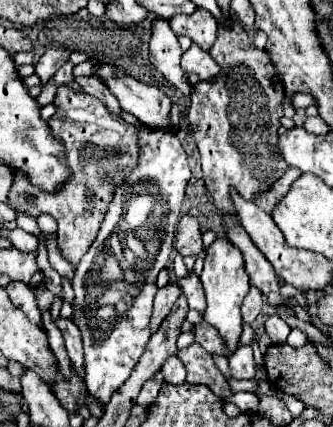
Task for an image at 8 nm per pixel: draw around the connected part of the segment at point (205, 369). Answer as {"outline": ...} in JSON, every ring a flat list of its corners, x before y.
{"outline":[[192,343,188,349,178,351,178,357,180,357,180,361,184,363,184,367,188,371,188,375,186,375,188,383,206,385,206,387,210,387,214,391,216,397,220,397,224,401,232,395,224,375,216,369,210,353,204,351,200,345]]}

